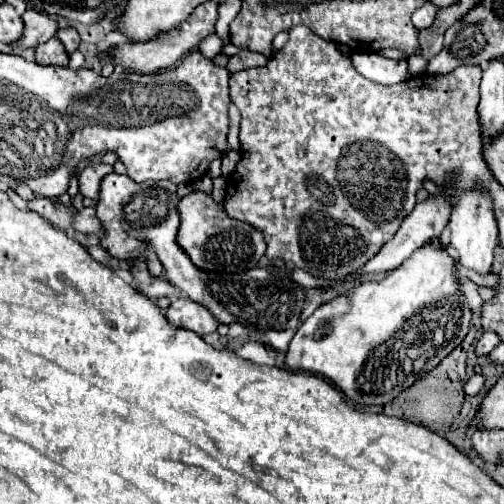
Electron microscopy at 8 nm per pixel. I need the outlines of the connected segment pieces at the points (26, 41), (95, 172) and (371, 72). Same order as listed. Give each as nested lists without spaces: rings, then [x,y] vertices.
[[[27,9],[21,19],[25,23],[25,33],[21,35],[21,41],[11,45],[13,49],[21,49],[21,51],[23,49],[33,49],[33,47],[45,43],[47,39],[55,37],[55,33],[57,33],[57,23],[45,13]]]
[[[87,165],[79,171],[79,193],[83,197],[89,197],[89,199],[95,199],[99,195],[99,183],[101,179],[111,173],[113,167],[111,165]]]
[[[353,53],[351,57],[357,73],[361,73],[365,79],[381,83],[381,85],[393,85],[409,79],[407,61],[395,61],[387,59],[379,53]]]

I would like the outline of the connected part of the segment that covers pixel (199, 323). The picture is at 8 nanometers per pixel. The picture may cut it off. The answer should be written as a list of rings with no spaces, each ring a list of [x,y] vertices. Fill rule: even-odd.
[[[187,297],[177,299],[177,301],[173,301],[169,305],[167,321],[173,327],[183,327],[183,329],[195,331],[201,337],[207,335],[207,333],[213,333],[217,329],[217,325],[219,325],[215,321],[215,317],[203,305],[197,305],[193,301],[189,301]]]

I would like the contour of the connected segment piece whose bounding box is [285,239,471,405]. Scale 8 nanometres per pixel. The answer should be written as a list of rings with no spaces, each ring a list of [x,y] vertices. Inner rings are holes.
[[[431,239],[429,245],[417,249],[413,257],[405,259],[381,281],[363,281],[349,289],[349,293],[337,297],[337,301],[321,305],[299,325],[293,341],[289,343],[285,365],[293,371],[315,373],[333,381],[359,405],[381,405],[393,401],[397,393],[407,389],[409,383],[413,385],[417,377],[421,379],[425,373],[433,371],[435,365],[439,365],[441,359],[445,359],[465,339],[469,325],[471,309],[459,291],[455,261],[447,253],[445,243]]]

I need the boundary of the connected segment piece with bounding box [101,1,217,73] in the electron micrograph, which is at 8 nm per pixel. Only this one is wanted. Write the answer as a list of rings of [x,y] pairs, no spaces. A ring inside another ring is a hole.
[[[207,1],[203,5],[199,5],[189,19],[185,19],[177,29],[173,31],[165,31],[165,33],[157,33],[157,37],[141,43],[125,43],[125,45],[117,45],[117,47],[109,47],[105,49],[107,57],[101,61],[111,61],[113,65],[123,65],[129,71],[135,73],[157,73],[161,69],[169,69],[183,53],[191,51],[193,47],[197,47],[207,35],[215,33],[215,21],[217,21],[217,5],[213,1]]]

